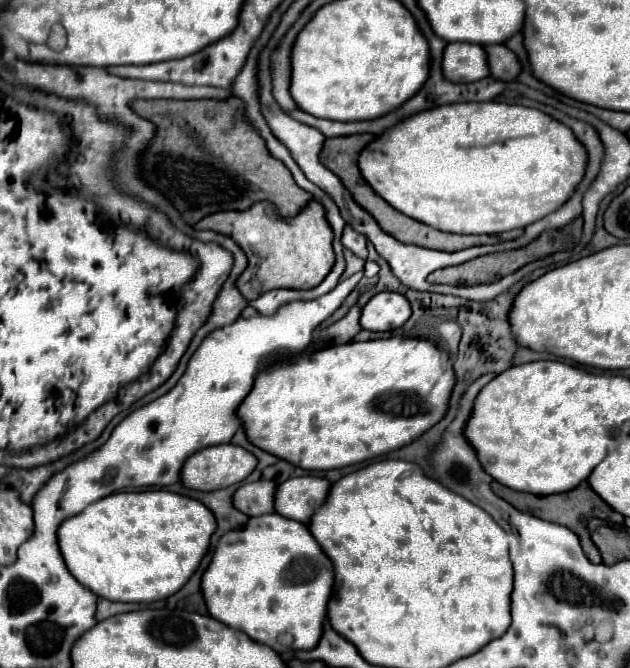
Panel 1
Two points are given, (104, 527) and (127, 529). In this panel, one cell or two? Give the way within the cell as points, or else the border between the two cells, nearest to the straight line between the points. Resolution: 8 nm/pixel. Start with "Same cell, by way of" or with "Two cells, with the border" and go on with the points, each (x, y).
Same cell, by way of (111, 523)

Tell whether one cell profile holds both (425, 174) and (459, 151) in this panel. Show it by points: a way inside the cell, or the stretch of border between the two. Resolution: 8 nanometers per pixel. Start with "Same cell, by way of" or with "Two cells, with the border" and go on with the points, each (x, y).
Same cell, by way of (428, 174)

